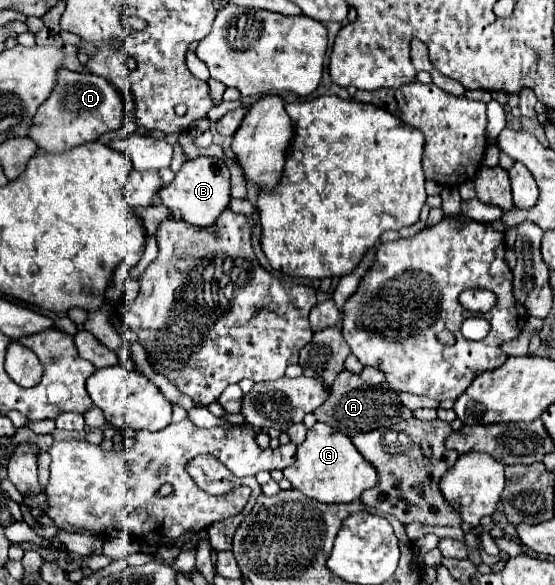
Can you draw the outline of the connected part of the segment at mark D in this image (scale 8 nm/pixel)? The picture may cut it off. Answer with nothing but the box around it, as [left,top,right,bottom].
[29,70,135,152]

